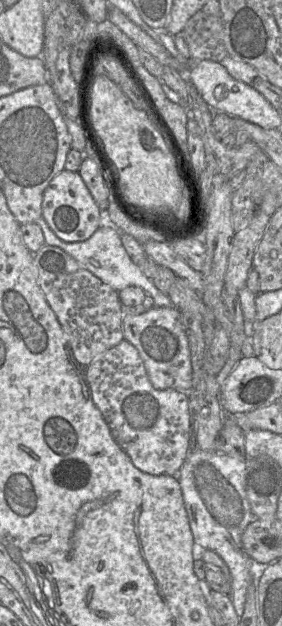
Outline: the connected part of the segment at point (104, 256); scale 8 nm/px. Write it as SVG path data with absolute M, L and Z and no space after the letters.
M40 218L37 224L42 229L45 245L53 245L61 248L84 269L90 271L105 284L111 286L117 292L128 287L137 286L142 288L146 295L153 298L156 307L174 307L168 294L162 293L156 288L152 280L147 278L125 250L121 241L121 232L117 228L99 227L87 240L81 242L65 242L58 238L50 229L44 218Z

